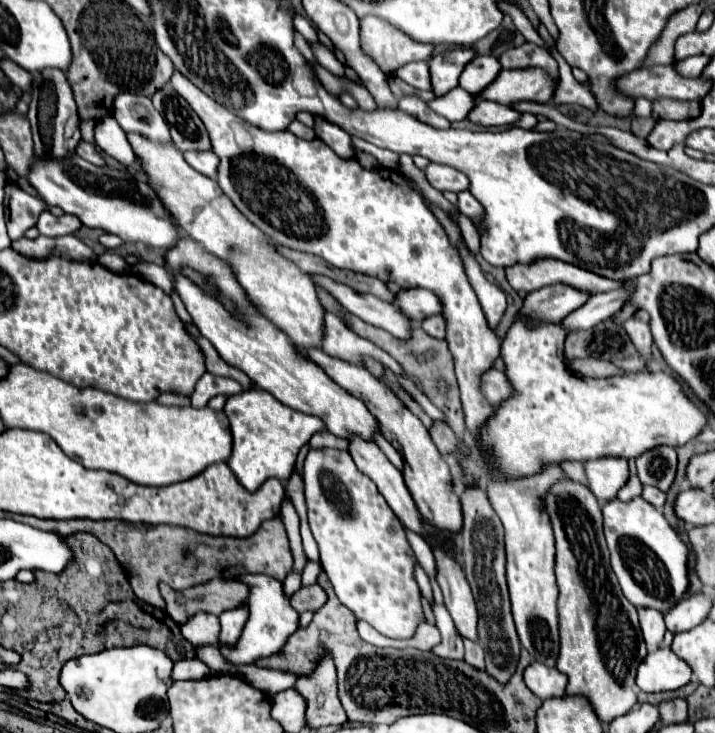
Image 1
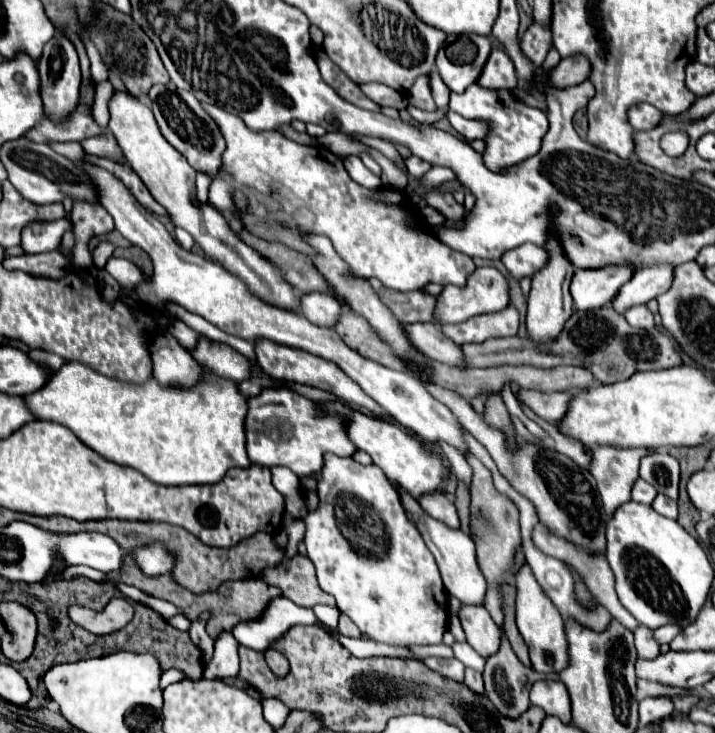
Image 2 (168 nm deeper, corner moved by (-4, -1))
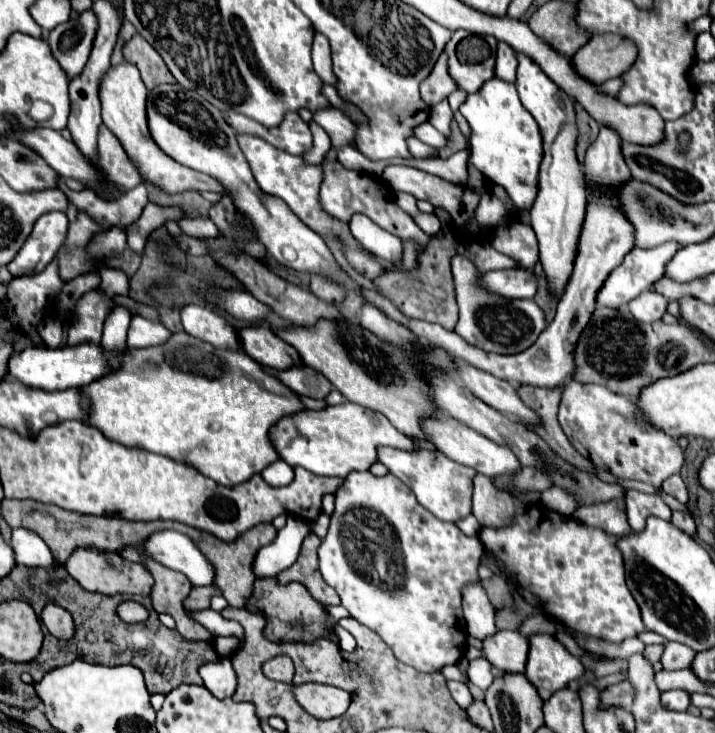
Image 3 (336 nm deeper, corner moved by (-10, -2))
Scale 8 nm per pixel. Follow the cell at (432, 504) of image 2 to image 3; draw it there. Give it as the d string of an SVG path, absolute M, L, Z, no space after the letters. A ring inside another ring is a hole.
M470 514L470 516L466 516L464 518L464 522L460 520L458 522L458 526L462 528L462 532L466 534L466 536L478 536L478 530L480 530L480 524L478 524L478 520Z

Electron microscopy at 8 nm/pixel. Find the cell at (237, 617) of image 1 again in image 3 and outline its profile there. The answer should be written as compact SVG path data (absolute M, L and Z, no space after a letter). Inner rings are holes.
M220 658L218 662L208 662L200 666L200 676L202 676L204 688L208 688L212 696L220 700L230 698L236 690L236 674L228 658Z

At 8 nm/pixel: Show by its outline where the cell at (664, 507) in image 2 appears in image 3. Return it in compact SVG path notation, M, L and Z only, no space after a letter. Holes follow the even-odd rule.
M674 512L672 514L672 524L676 524L676 528L688 532L690 536L696 536L696 524L690 518L690 514L686 514L686 512Z

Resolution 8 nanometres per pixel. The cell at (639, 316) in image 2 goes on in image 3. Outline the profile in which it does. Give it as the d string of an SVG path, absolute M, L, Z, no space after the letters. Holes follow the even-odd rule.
M642 292L640 296L636 296L634 300L628 302L628 310L632 312L632 316L640 322L656 322L664 316L668 302L654 292Z

